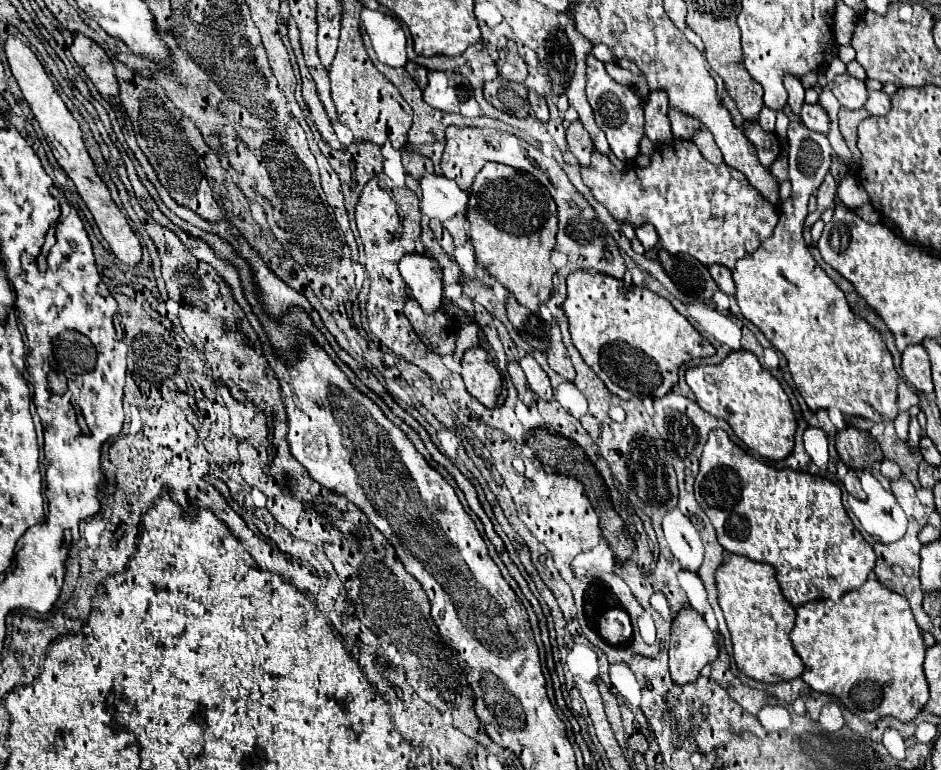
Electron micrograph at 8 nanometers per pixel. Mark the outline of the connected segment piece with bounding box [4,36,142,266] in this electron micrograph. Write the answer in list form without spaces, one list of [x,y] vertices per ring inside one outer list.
[[[8,36],[4,40],[4,50],[6,50],[6,56],[8,56],[8,62],[10,62],[10,68],[12,68],[12,74],[14,78],[18,80],[18,86],[22,90],[22,96],[24,100],[28,102],[30,110],[34,112],[36,120],[40,122],[40,128],[44,132],[44,138],[48,140],[50,144],[50,150],[54,154],[54,158],[58,160],[58,164],[66,170],[66,174],[72,178],[72,182],[76,184],[76,190],[78,194],[82,196],[82,200],[86,202],[88,210],[92,212],[98,228],[100,228],[100,234],[104,236],[104,240],[110,244],[112,252],[120,258],[120,262],[128,264],[128,266],[138,266],[142,262],[142,244],[140,240],[136,238],[134,230],[130,228],[128,220],[124,218],[124,214],[120,212],[120,208],[114,204],[114,200],[110,198],[110,190],[108,186],[104,184],[104,180],[96,174],[96,168],[94,168],[94,162],[84,146],[84,140],[82,140],[82,130],[78,126],[78,122],[74,120],[72,112],[66,108],[66,104],[62,102],[62,98],[56,94],[54,90],[54,84],[52,80],[48,78],[42,62],[36,58],[36,54],[18,38],[14,36]]]

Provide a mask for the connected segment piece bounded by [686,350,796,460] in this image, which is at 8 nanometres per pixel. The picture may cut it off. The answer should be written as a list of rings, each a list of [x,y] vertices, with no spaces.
[[[748,350],[730,352],[722,364],[696,366],[686,370],[686,382],[696,396],[696,404],[730,424],[734,434],[754,452],[768,460],[782,460],[794,448],[796,418],[780,382],[766,372]]]

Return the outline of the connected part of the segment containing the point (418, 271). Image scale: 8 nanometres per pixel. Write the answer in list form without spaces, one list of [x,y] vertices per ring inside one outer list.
[[[408,254],[400,260],[400,274],[424,314],[434,314],[442,304],[442,272],[438,262],[424,254]]]

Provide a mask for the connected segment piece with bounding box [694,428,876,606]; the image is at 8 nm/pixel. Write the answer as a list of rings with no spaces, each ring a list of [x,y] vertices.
[[[714,428],[704,444],[700,472],[694,482],[694,496],[716,528],[718,542],[724,550],[742,554],[754,562],[770,564],[776,570],[782,594],[792,606],[810,600],[838,600],[848,590],[860,588],[874,568],[876,556],[872,546],[854,528],[842,506],[840,488],[832,480],[802,470],[772,468],[736,446],[722,428]]]

